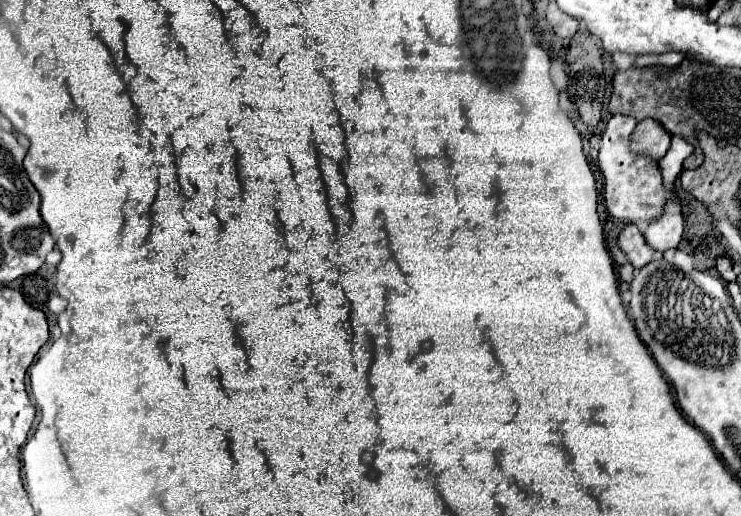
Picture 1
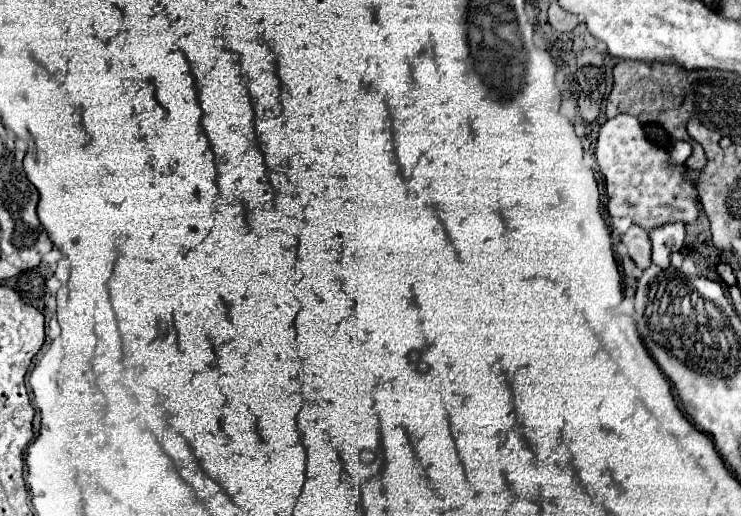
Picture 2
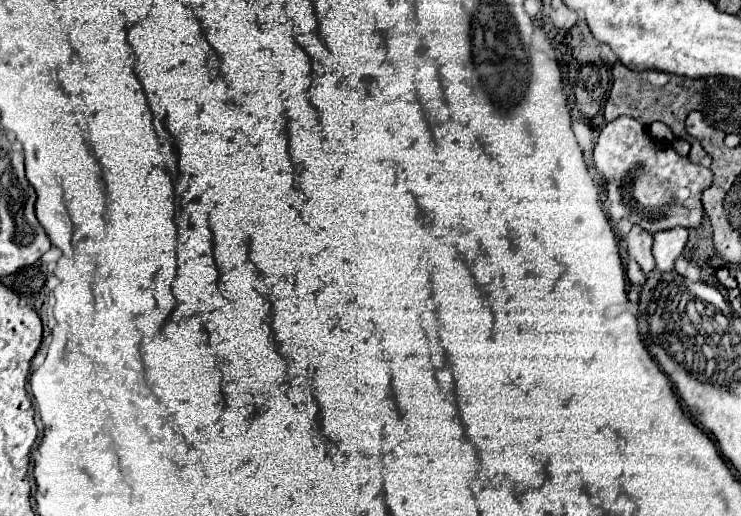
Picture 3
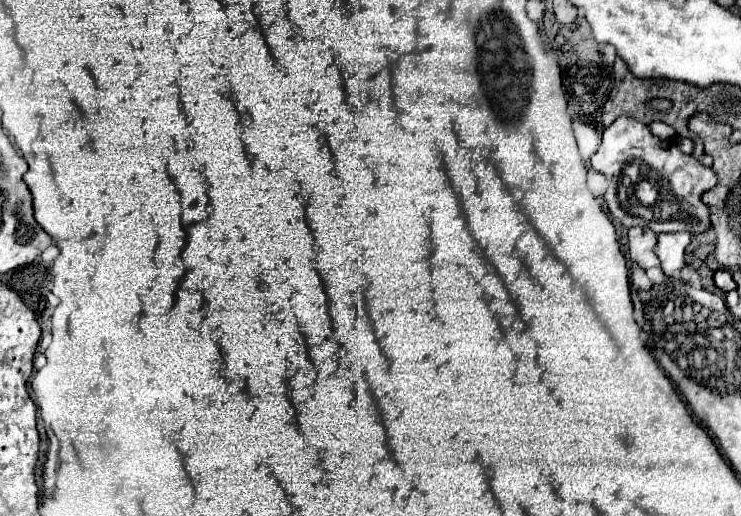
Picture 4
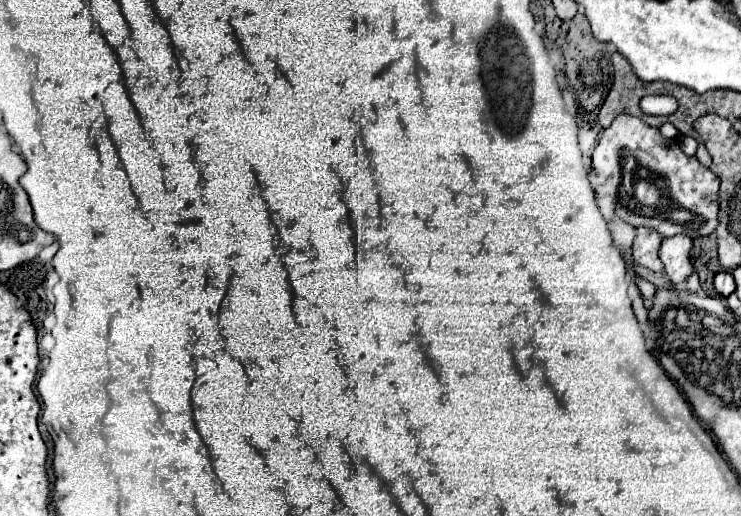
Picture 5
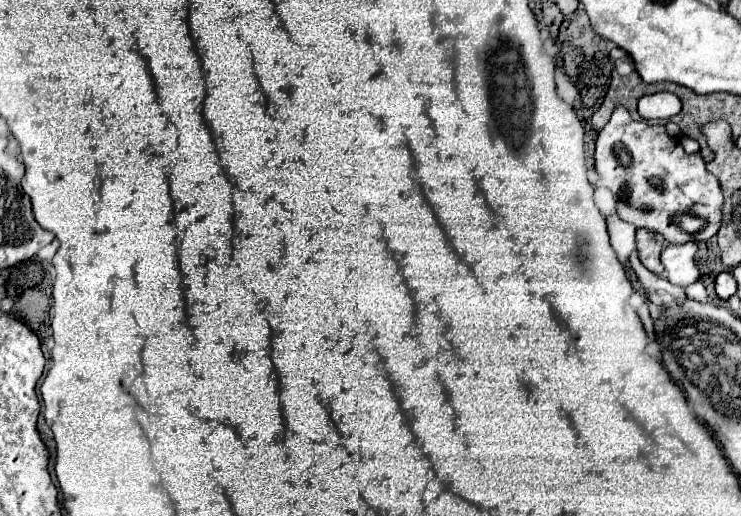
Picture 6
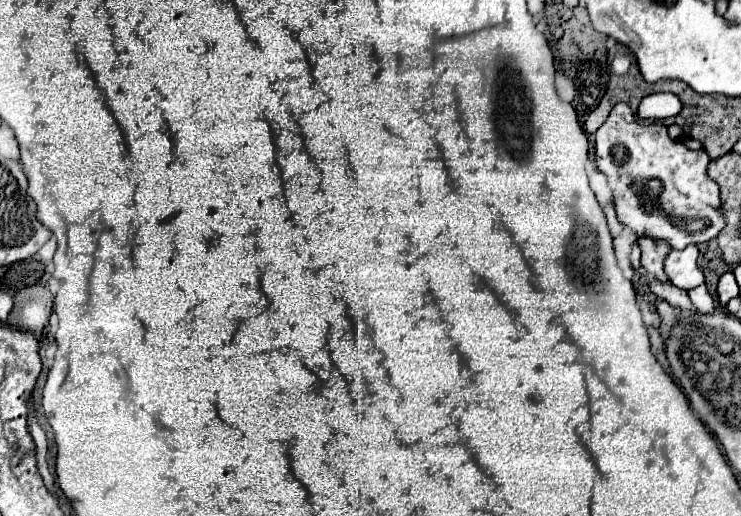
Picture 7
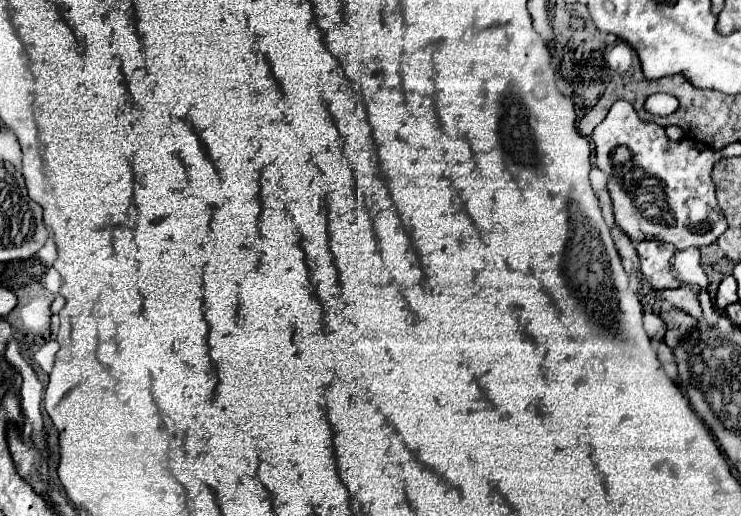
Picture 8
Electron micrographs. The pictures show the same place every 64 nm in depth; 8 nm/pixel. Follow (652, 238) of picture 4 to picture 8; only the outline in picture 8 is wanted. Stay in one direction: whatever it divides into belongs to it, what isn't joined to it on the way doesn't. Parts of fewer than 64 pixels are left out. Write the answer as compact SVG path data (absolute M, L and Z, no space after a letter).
M644 240L638 244L638 256L642 264L642 274L652 284L654 290L662 288L678 288L682 286L670 272L670 260L676 248L658 240Z

